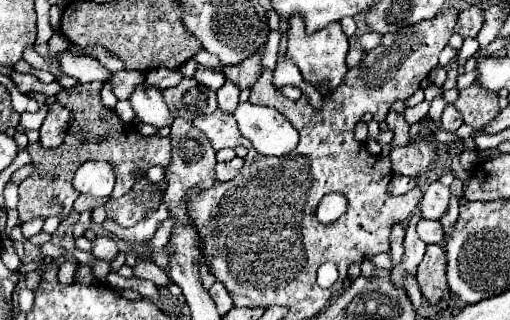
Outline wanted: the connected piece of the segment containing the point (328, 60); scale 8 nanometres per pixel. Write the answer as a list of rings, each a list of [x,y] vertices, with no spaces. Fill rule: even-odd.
[[[292,18],[288,28],[288,50],[286,54],[294,60],[294,64],[300,68],[306,82],[320,86],[322,82],[328,82],[328,96],[342,84],[348,68],[346,68],[346,52],[348,52],[348,38],[342,32],[340,24],[326,26],[324,30],[318,30],[316,34],[306,34],[304,22],[300,18]]]

